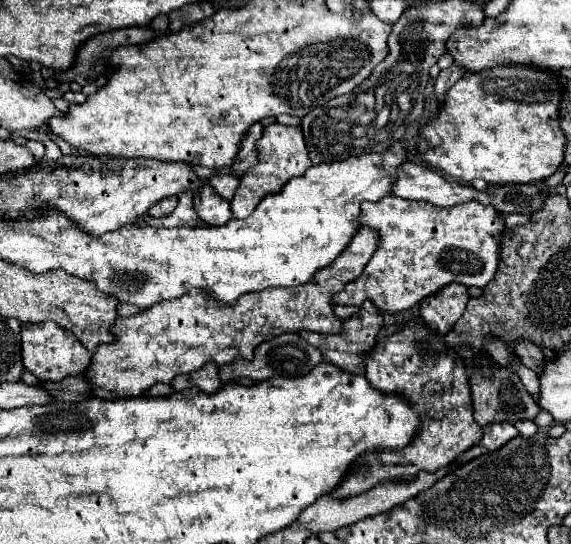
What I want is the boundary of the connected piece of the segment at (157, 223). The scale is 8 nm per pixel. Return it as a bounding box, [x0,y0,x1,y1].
[140,191,206,227]

